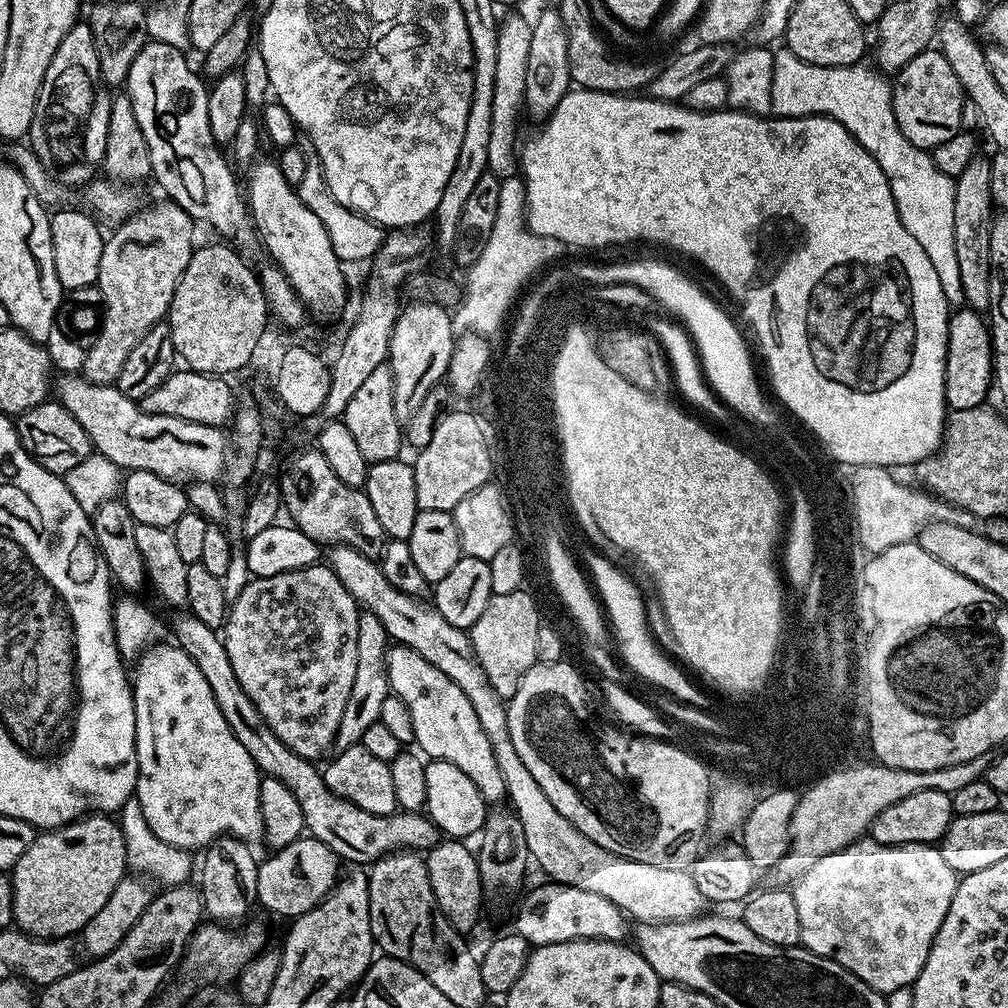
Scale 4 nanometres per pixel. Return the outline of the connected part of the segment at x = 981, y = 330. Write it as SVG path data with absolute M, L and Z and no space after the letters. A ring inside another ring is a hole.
M960 306L949 315L948 318L948 357L946 358L946 370L944 371L944 402L951 411L970 410L970 406L978 406L985 403L990 396L990 389L994 384L992 370L992 337L989 325L985 317L975 308Z

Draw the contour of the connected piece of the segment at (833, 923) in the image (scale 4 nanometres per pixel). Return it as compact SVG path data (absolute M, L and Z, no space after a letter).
M861 838L855 844L846 846L834 854L823 856L818 862L814 862L814 866L810 866L810 870L795 877L793 884L796 885L791 885L790 891L794 898L794 906L798 906L798 919L802 925L800 944L822 958L838 962L838 966L850 970L858 979L866 982L866 986L870 986L878 993L887 994L899 988L909 987L916 983L922 966L926 966L930 946L942 926L942 918L946 918L946 910L950 910L950 902L954 898L957 883L958 874L947 864L946 858L942 858L939 847L931 844L880 844L871 838Z

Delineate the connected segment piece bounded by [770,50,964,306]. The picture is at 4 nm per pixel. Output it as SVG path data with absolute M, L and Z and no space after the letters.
M781 50L775 53L773 86L770 88L770 98L772 99L772 112L777 117L782 116L829 116L838 122L842 122L842 126L846 126L846 130L850 130L850 134L863 146L866 154L870 154L870 158L874 158L874 162L878 162L878 166L882 166L882 170L886 174L886 182L890 186L890 194L894 194L894 202L898 206L898 218L902 222L902 226L906 226L906 230L910 230L910 234L914 234L914 238L918 238L918 246L922 246L922 250L926 250L926 258L930 258L930 263L934 266L934 271L938 274L938 282L942 286L942 294L948 299L949 305L960 306L964 304L964 295L962 294L962 274L958 270L958 254L954 251L954 190L956 189L955 179L947 176L935 165L931 151L927 148L919 148L914 146L914 142L910 142L910 138L906 138L906 134L902 134L902 130L898 126L898 118L894 118L894 106L892 105L892 84L889 77L885 73L877 70L875 67L869 66L867 63L861 62L851 64L850 66L818 66L806 62L802 58L798 58L794 53Z

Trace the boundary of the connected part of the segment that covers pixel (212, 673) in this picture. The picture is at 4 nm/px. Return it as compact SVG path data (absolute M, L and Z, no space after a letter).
M187 610L181 612L181 616L173 618L172 624L170 620L170 632L171 635L172 632L176 635L174 637L176 647L182 649L186 654L190 654L190 658L194 658L194 666L198 666L198 670L202 670L202 678L206 678L206 682L210 682L210 690L214 693L214 702L218 702L218 710L222 710L222 718L226 718L226 726L230 726L234 738L238 738L238 742L242 742L246 754L250 754L250 758L254 758L256 767L264 776L278 778L278 782L282 782L282 786L286 786L286 790L290 790L294 794L294 798L298 798L298 806L302 806L302 818L307 835L330 846L330 850L336 857L344 862L349 860L347 863L352 866L371 866L376 860L382 859L391 852L427 850L437 844L438 829L427 815L397 810L391 816L375 816L354 806L349 800L336 796L329 790L324 784L323 771L319 767L316 769L317 765L313 761L294 754L290 750L290 746L286 746L286 742L279 740L274 734L274 730L270 730L270 726L266 726L261 720L254 702L250 702L246 690L242 690L238 677L234 675L234 666L230 666L230 654L226 654L226 646L221 633L217 629L198 622L198 618L194 618L191 612Z

